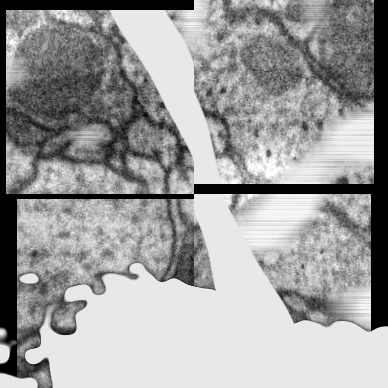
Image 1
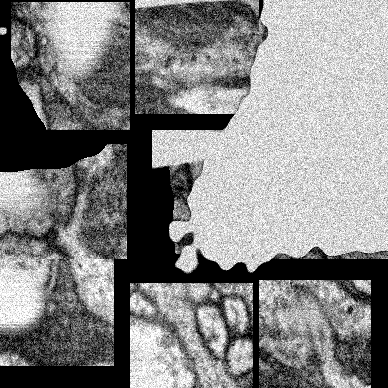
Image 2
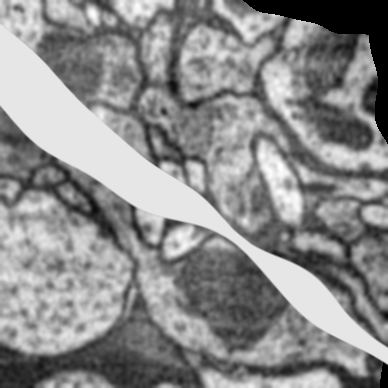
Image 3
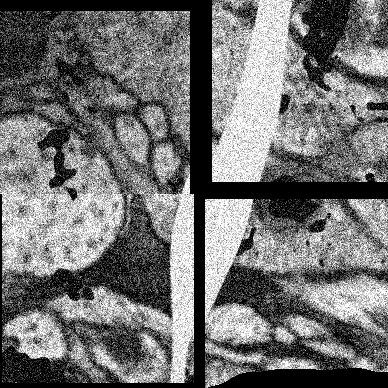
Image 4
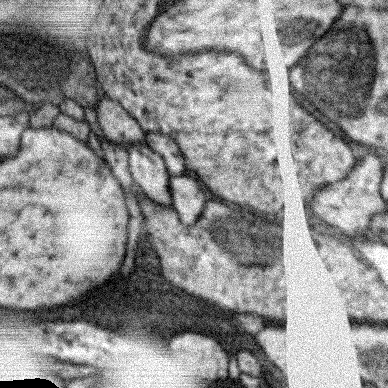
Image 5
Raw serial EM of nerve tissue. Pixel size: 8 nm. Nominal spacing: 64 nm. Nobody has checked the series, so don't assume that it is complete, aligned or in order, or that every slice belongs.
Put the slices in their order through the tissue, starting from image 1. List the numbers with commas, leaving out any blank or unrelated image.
1, 5, 4, 2, 3

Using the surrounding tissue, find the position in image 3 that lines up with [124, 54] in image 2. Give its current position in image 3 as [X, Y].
[75, 52]

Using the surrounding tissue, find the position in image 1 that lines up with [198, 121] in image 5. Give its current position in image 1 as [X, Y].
[246, 97]

